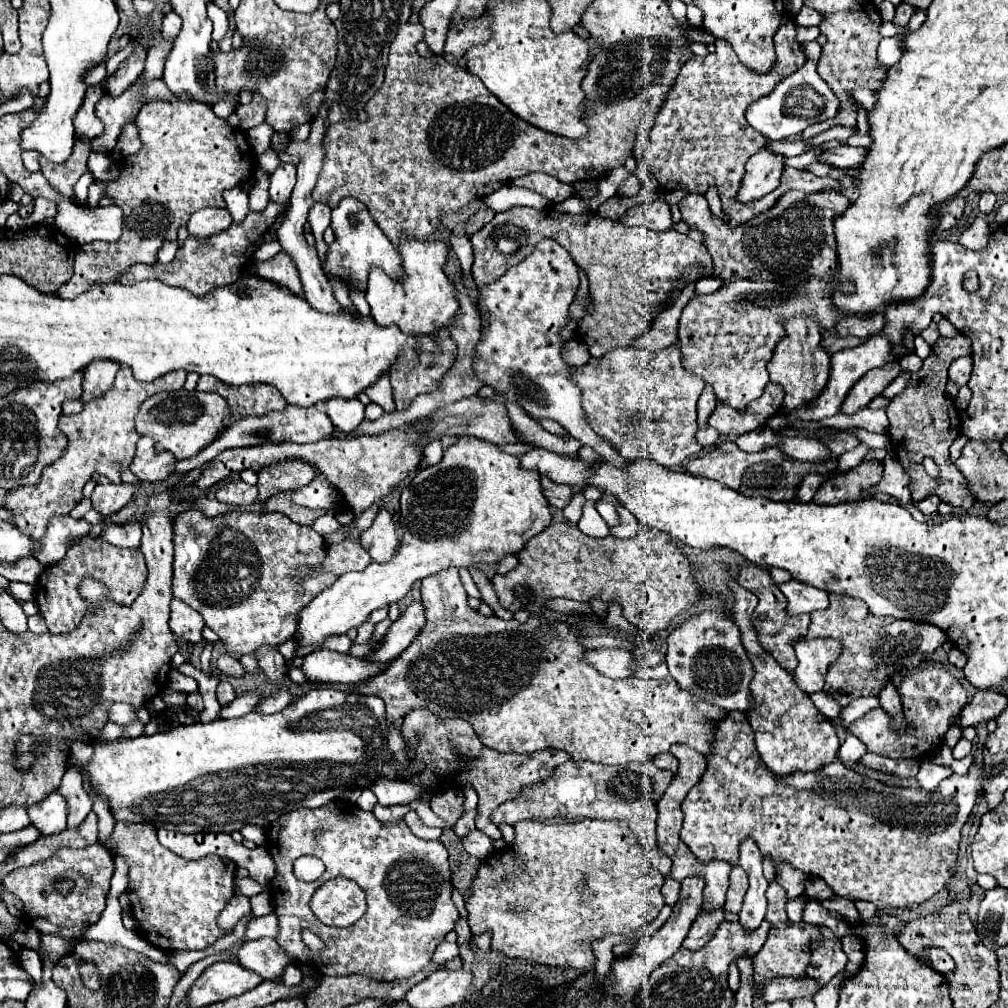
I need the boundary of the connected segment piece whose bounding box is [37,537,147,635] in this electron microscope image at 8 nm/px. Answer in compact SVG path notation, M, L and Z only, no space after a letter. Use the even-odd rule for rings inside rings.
M85 537L81 543L73 545L65 559L61 559L55 565L49 565L39 579L39 591L37 593L37 607L47 623L49 633L71 633L81 625L81 621L91 613L91 605L81 599L79 585L81 579L91 577L99 583L103 583L109 589L109 599L113 603L122 606L130 606L137 599L141 589L147 581L147 567L145 557L139 549L121 549L115 545L109 545L107 541L101 541L99 537Z

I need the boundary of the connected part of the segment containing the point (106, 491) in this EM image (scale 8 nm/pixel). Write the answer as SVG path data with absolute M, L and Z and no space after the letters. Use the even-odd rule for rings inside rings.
M107 483L107 485L97 485L93 495L91 495L91 503L93 503L93 509L101 515L111 515L111 513L117 513L121 507L125 507L133 493L137 491L137 485L127 485L127 483L121 483L121 485L113 485L113 483Z

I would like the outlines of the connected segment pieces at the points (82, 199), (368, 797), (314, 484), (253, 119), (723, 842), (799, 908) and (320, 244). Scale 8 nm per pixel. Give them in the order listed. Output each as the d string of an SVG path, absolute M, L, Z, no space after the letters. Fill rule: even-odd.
M85 173L85 175L75 183L75 197L77 197L75 205L77 205L77 207L89 207L89 205L87 205L87 187L89 187L91 181L93 181L91 175Z
M368 788L362 790L361 795L356 801L357 807L365 811L372 811L372 809L376 804L377 804L377 798L372 793L372 791Z
M317 475L303 489L293 491L293 501L297 505L309 507L309 509L329 509L329 507L333 507L335 511L349 509L347 501L339 493L339 489L335 485L329 485L327 477L321 477L321 475Z
M253 93L253 101L249 105L237 107L237 117L241 119L243 129L251 129L251 127L263 123L265 113L267 113L267 101L259 93Z
M727 711L727 717L715 725L711 753L707 755L707 769L701 775L699 785L691 787L681 803L685 815L681 840L699 860L725 860L736 866L739 843L743 843L747 837L753 837L761 855L769 855L775 869L787 863L811 879L823 879L839 897L851 901L871 901L879 909L897 909L923 903L947 885L951 879L951 869L957 863L961 827L971 815L975 805L975 789L977 785L983 785L983 781L983 767L973 765L967 775L953 775L935 791L901 789L861 777L841 761L827 763L813 773L791 773L777 777L767 769L755 749L755 735L747 715Z
M799 895L799 897L787 901L787 915L789 915L789 923L799 923L799 921L803 919L803 907L805 907L805 903L801 903L801 901L807 901L805 895Z
M315 203L309 211L308 223L311 233L315 237L316 250L318 257L327 255L328 245L323 239L323 233L331 223L331 209L322 203Z

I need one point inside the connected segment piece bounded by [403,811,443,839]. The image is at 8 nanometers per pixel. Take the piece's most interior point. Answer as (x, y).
(412, 819)

